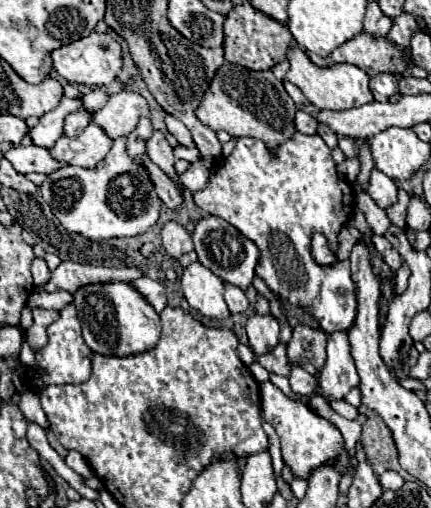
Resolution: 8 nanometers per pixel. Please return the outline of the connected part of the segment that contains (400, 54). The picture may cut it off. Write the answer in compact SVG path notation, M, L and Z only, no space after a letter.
M361 31L353 39L345 41L327 57L319 57L315 53L313 55L309 53L309 57L313 59L315 65L323 67L335 63L351 63L363 69L369 77L379 73L393 73L397 77L409 75L411 73L409 69L415 65L409 49L399 49L387 37L377 37L367 31Z

